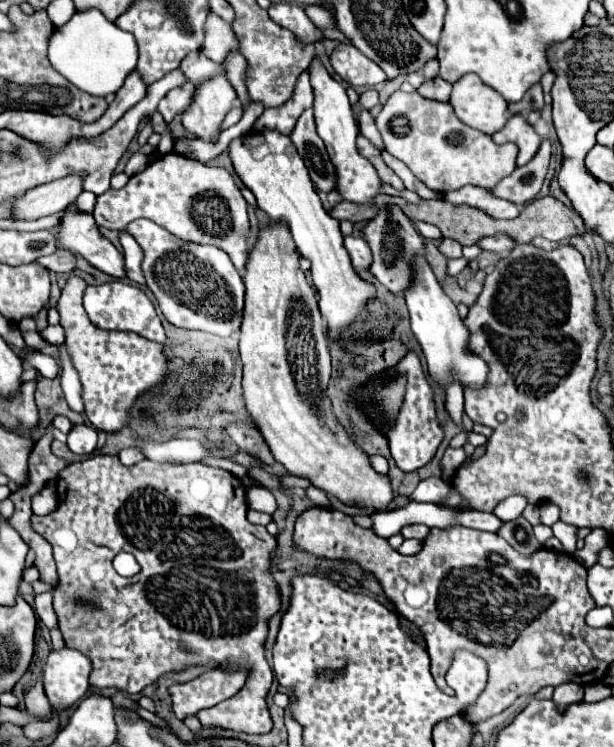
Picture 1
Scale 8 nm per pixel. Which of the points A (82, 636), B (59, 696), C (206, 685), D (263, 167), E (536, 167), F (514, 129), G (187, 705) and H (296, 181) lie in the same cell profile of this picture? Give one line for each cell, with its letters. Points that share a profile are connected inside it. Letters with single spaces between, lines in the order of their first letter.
A
B
C G
D H
E
F

